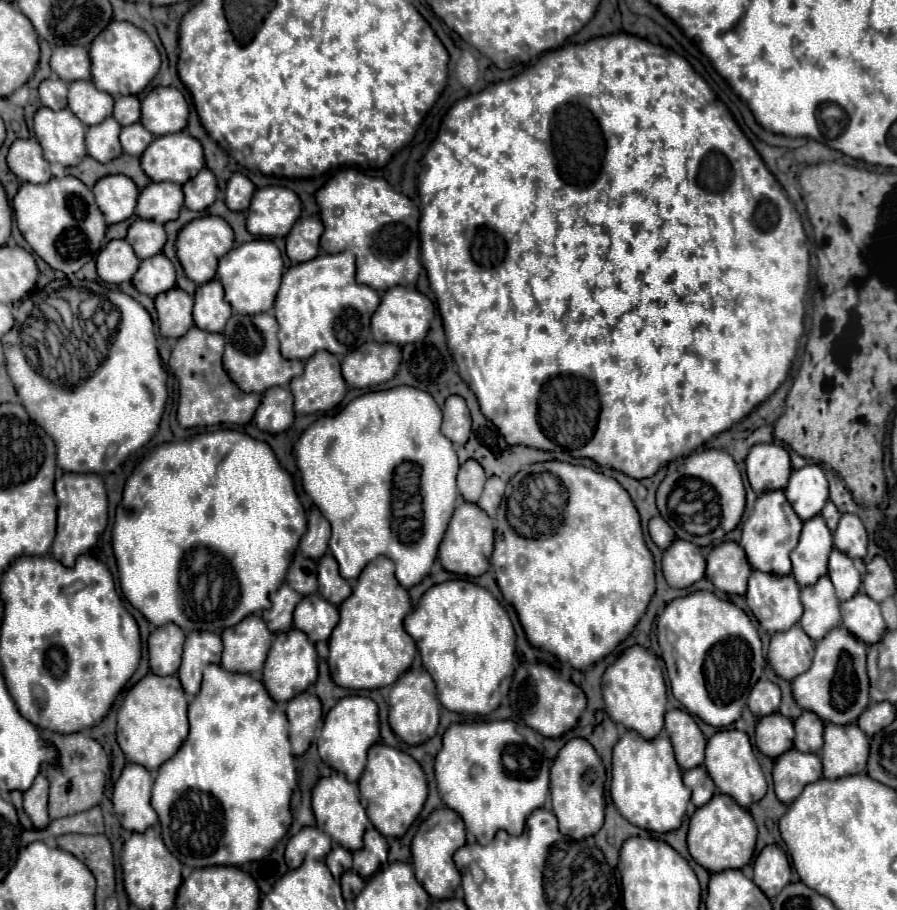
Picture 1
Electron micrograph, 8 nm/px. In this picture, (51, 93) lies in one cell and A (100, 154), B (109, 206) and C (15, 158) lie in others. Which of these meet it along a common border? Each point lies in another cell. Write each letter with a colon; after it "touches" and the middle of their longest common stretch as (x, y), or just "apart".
A: apart
B: apart
C: apart

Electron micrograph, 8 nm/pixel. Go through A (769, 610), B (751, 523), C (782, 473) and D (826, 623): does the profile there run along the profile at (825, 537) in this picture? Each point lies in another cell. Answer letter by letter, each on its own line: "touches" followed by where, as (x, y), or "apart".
A: touches (795, 579)
B: touches (794, 547)
C: apart
D: touches (815, 581)

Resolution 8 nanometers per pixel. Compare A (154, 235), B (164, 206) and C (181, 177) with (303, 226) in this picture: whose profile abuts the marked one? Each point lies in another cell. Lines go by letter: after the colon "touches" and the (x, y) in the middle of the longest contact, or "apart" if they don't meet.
A: apart
B: apart
C: apart

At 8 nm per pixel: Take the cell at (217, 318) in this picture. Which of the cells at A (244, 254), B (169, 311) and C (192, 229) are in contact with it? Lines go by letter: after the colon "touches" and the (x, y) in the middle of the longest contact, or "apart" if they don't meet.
A: touches (224, 293)
B: touches (192, 310)
C: touches (207, 281)

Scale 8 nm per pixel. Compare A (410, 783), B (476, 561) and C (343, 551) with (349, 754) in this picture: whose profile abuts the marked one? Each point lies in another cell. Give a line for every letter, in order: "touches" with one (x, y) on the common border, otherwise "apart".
A: touches (366, 760)
B: apart
C: apart

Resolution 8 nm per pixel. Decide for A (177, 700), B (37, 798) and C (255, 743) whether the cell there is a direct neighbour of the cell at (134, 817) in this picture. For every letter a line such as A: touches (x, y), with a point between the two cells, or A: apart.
A: touches (141, 764)
B: apart
C: touches (150, 800)

